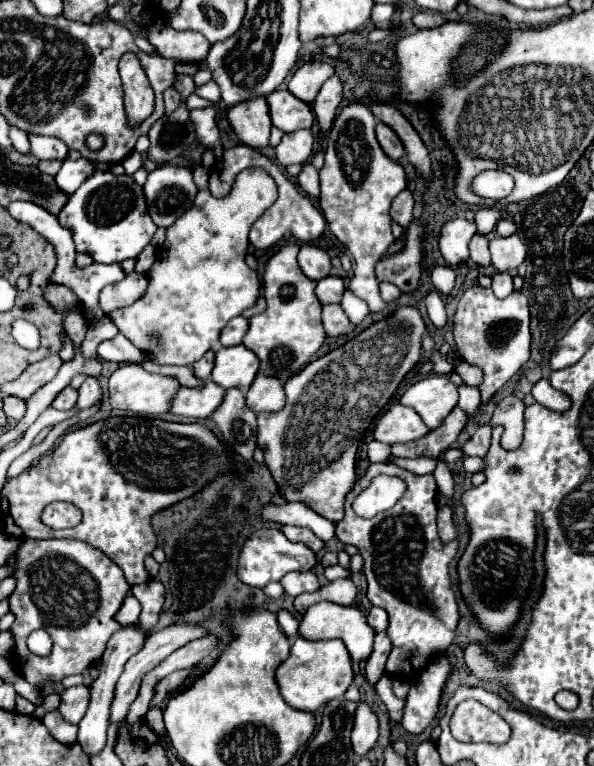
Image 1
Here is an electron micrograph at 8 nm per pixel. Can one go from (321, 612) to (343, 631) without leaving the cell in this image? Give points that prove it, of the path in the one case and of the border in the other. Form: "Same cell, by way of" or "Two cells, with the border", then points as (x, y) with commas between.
Same cell, by way of (335, 617)

